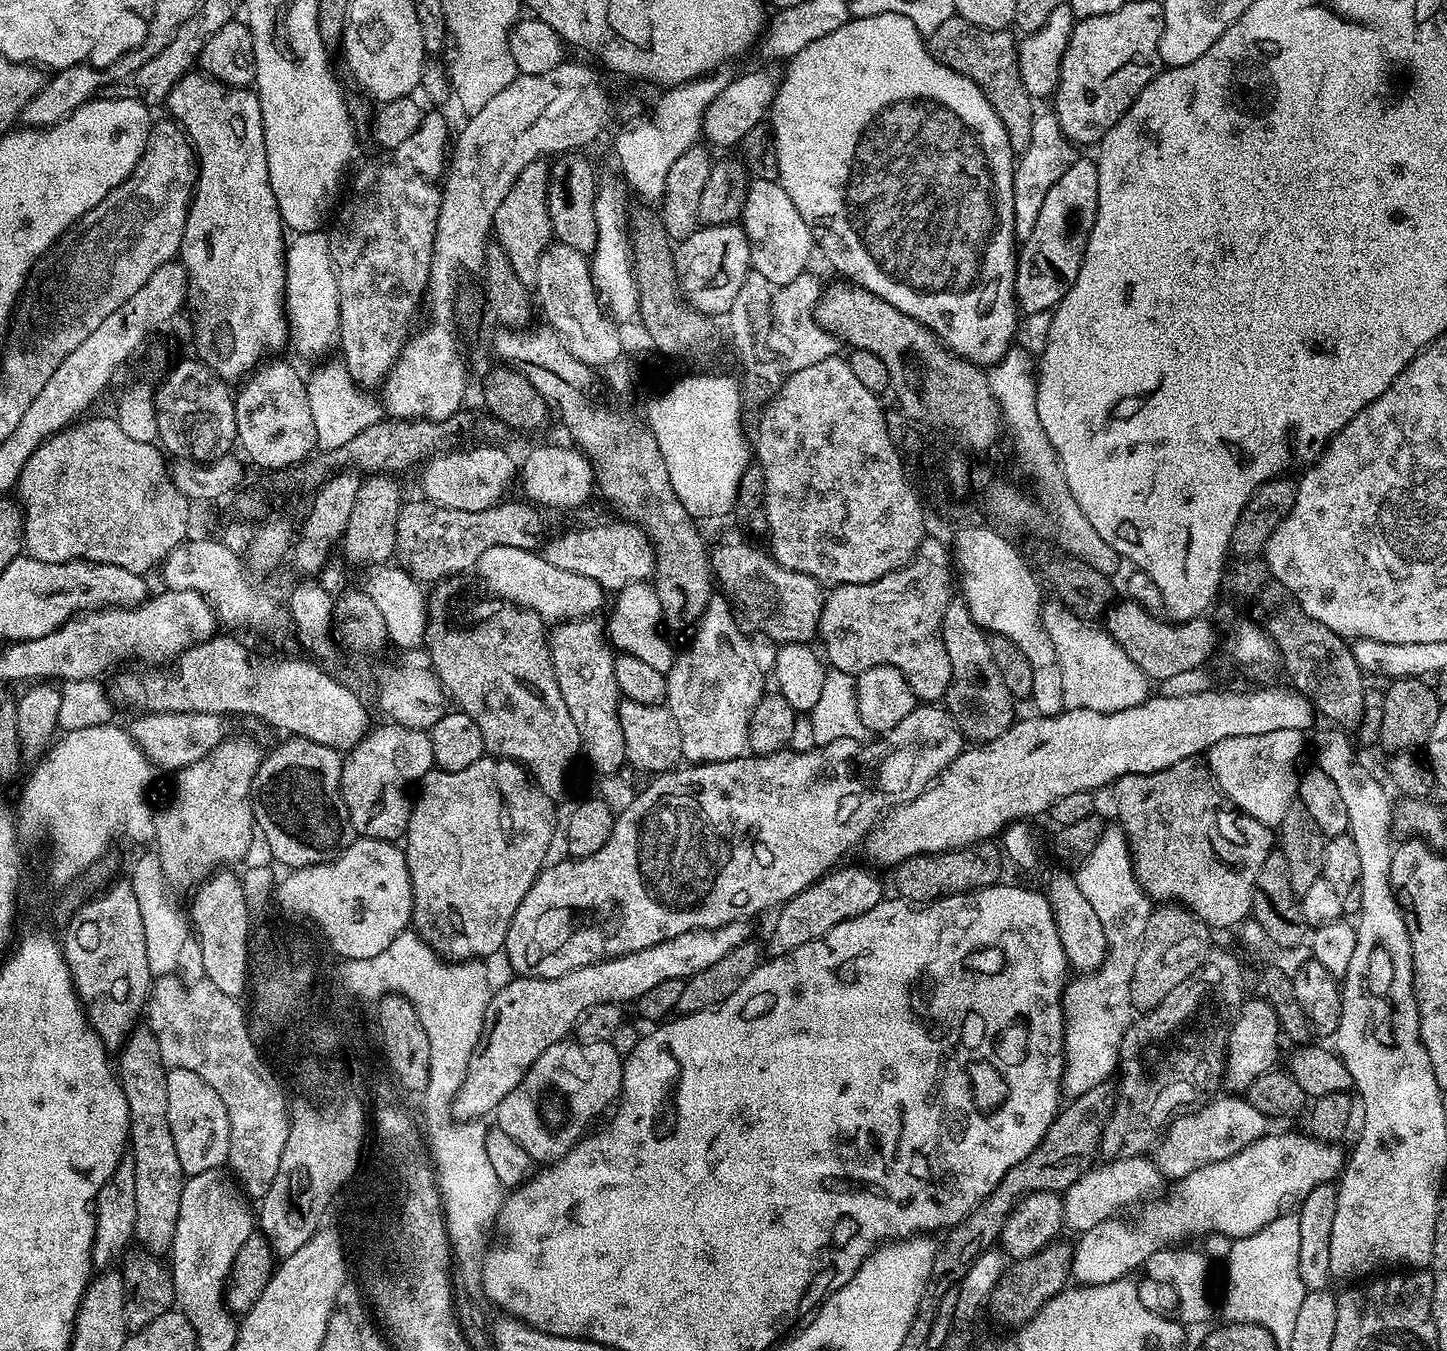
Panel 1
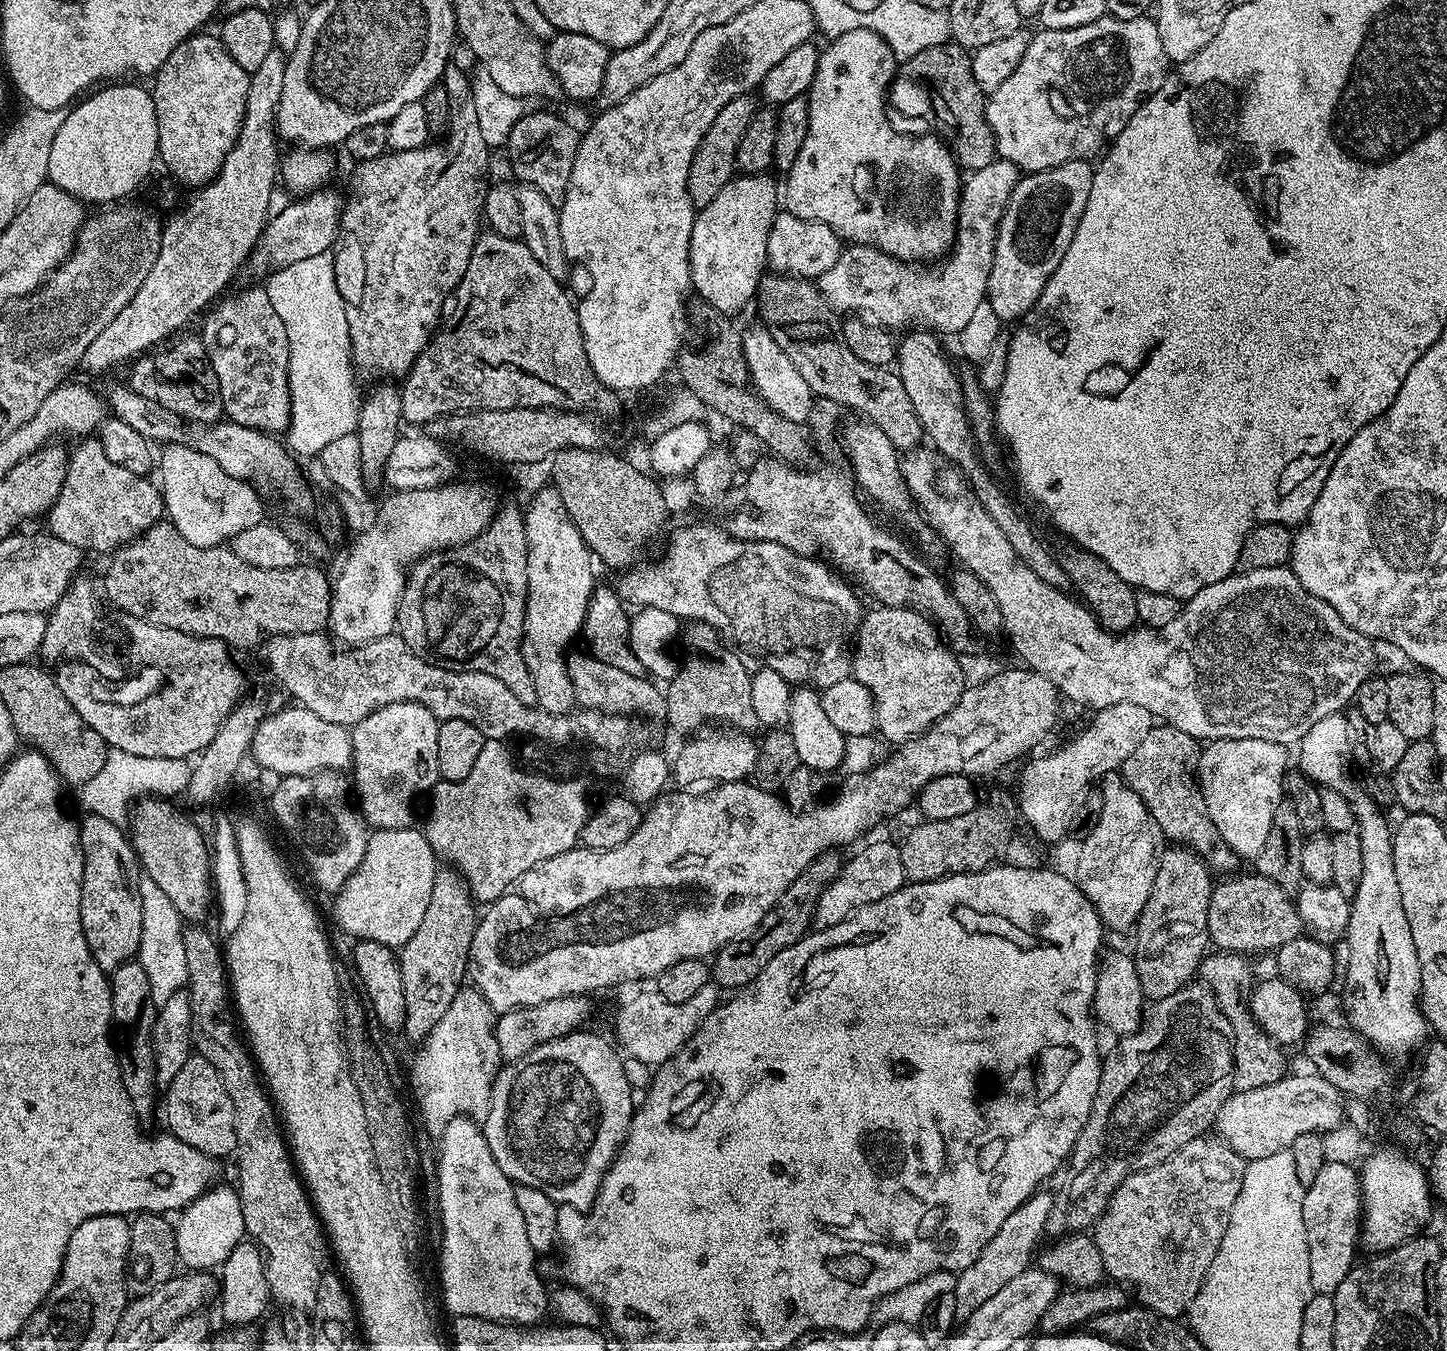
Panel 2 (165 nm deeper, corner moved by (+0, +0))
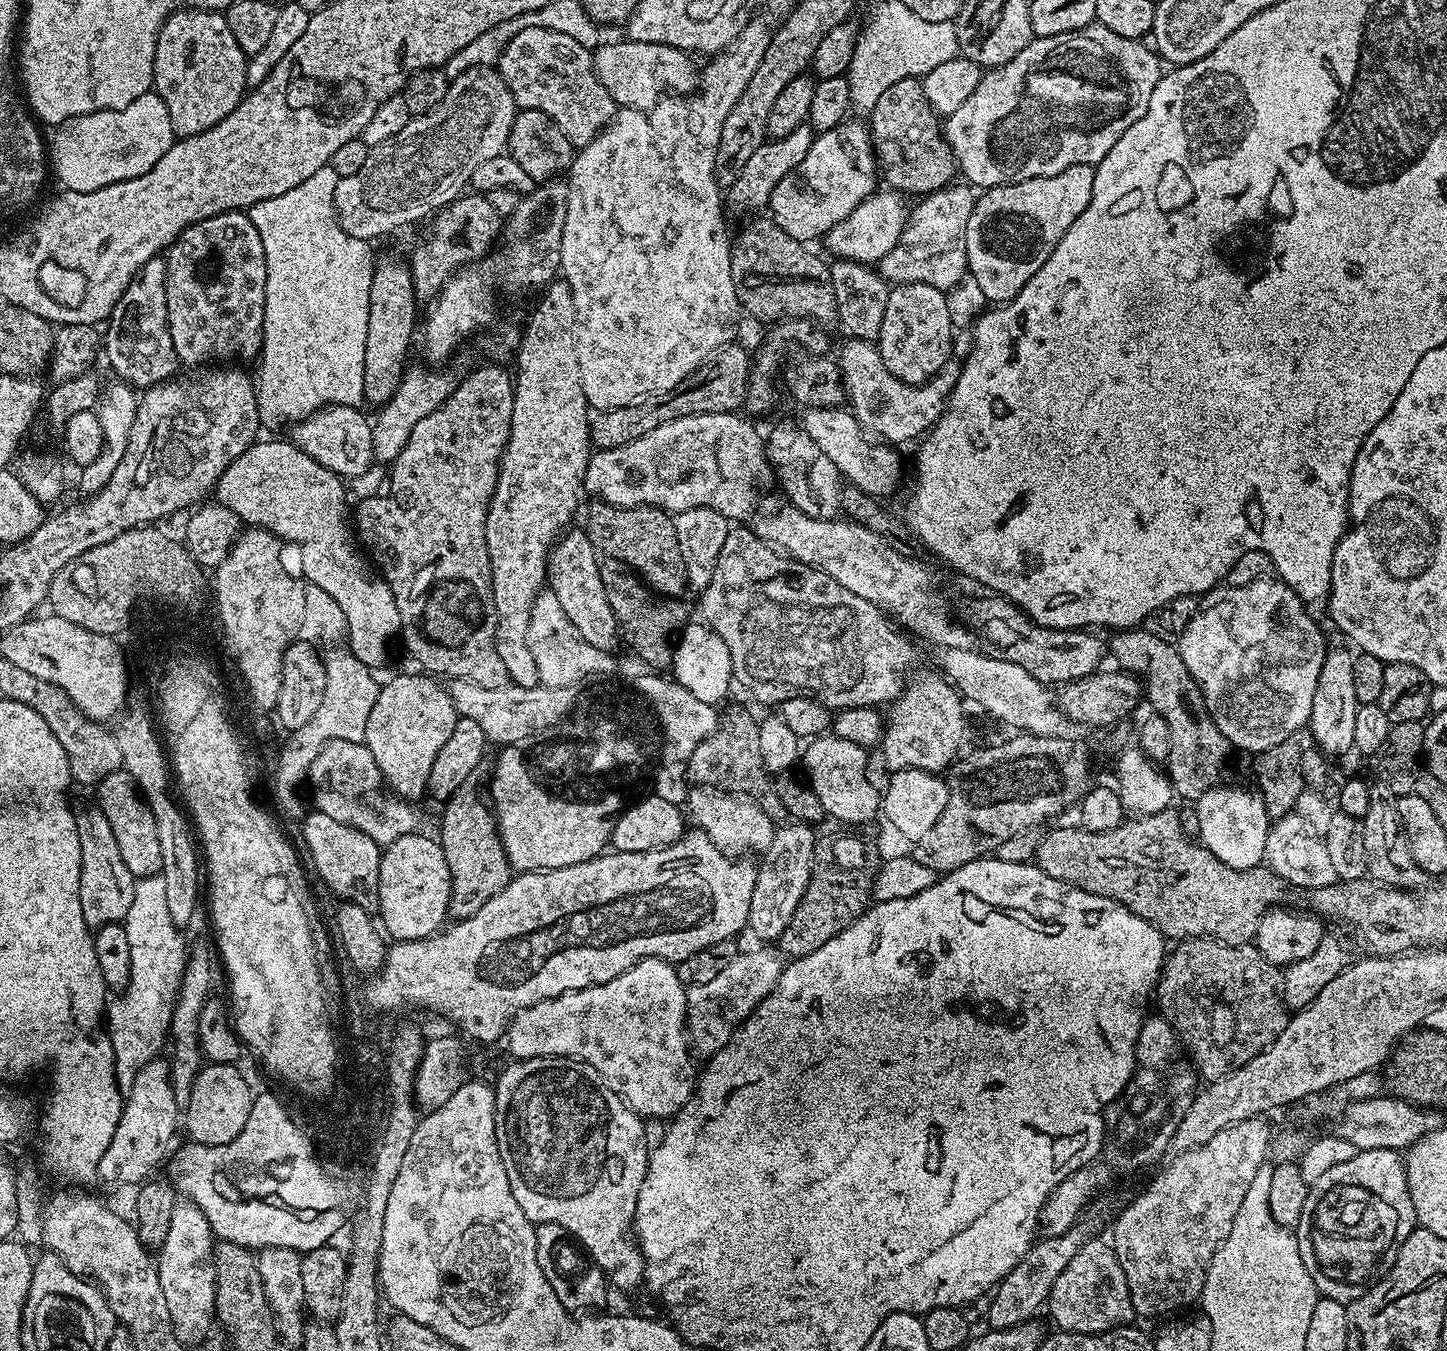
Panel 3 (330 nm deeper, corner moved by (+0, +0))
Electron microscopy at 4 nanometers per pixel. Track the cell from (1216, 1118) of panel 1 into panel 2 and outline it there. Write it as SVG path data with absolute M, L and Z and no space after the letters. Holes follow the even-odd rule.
M1285 1074L1278 1082L1270 1082L1270 1086L1258 1086L1258 1090L1233 1091L1222 1110L1218 1110L1214 1128L1220 1131L1217 1132L1219 1139L1229 1144L1244 1161L1287 1152L1302 1134L1323 1134L1345 1123L1345 1097L1339 1090L1317 1074L1292 1075Z

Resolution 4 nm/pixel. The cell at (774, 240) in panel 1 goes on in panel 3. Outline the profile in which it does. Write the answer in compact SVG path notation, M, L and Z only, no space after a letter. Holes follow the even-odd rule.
M880 190L875 194L864 197L863 202L842 222L830 229L828 235L823 237L825 244L837 260L853 260L859 264L869 266L879 265L880 260L894 250L902 230L908 225L910 215L909 205L904 205L905 197L895 190Z

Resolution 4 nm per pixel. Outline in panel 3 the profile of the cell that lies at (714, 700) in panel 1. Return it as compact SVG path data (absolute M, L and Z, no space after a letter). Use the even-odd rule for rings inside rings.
M692 786L688 790L686 812L697 829L708 835L710 842L718 846L724 855L744 858L748 852L763 854L771 844L777 825L756 805L755 800L731 792L721 792L719 788Z

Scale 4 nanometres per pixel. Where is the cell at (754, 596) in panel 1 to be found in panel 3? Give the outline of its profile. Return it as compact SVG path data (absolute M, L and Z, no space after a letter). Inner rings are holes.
M736 526L731 529L725 545L722 546L717 565L714 566L713 577L698 596L700 612L704 615L701 616L703 623L712 628L714 634L718 634L718 638L725 643L725 648L730 654L735 683L741 684L754 699L761 700L764 704L772 704L772 706L779 706L786 698L798 698L799 696L809 696L811 700L825 704L829 710L875 708L895 700L904 690L906 683L904 671L915 662L916 652L906 637L896 636L895 630L892 629L893 621L876 604L866 602L866 598L858 598L858 594L850 594L850 590L846 590L846 586L842 586L838 582L834 582L834 578L830 578L830 574L826 574L820 568L812 567L811 564L801 564L800 561L781 554L761 536L757 536L751 527L744 527L748 526Z

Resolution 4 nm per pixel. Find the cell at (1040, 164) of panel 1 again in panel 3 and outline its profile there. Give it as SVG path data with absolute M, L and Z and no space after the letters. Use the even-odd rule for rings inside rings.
M956 182L947 188L939 188L936 192L928 193L917 203L920 204L917 208L911 209L908 225L902 230L894 250L890 250L890 254L886 254L878 265L880 275L888 281L889 285L922 282L941 290L947 290L953 288L965 276L968 270L968 259L964 235L966 234L966 222L970 222L970 214L976 205L977 193L971 187L959 183Z

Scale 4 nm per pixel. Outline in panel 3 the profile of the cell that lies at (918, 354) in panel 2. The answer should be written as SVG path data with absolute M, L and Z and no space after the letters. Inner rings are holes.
M922 282L895 285L886 298L886 314L878 341L880 357L886 362L886 370L902 382L921 384L929 376L937 376L944 363L953 359L952 332L948 297L941 289Z

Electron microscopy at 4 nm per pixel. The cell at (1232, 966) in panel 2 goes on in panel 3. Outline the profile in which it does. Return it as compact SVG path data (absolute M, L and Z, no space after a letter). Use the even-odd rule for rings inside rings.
M1189 938L1175 945L1163 961L1160 978L1154 984L1154 1000L1160 1003L1159 1015L1170 1022L1179 1043L1192 1051L1195 1071L1211 1082L1246 1066L1286 1030L1290 1019L1282 999L1282 972L1252 944L1221 944L1207 938Z

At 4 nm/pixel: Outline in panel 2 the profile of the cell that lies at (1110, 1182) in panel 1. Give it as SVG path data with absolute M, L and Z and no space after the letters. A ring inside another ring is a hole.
M1205 1134L1199 1136L1197 1140L1186 1142L1186 1146L1182 1146L1182 1150L1175 1152L1166 1162L1142 1170L1138 1174L1130 1174L1130 1178L1126 1178L1126 1182L1122 1182L1118 1186L1118 1190L1110 1198L1106 1210L1094 1225L1094 1239L1098 1253L1102 1256L1107 1279L1121 1286L1127 1286L1129 1289L1137 1288L1136 1296L1140 1299L1137 1301L1149 1312L1156 1312L1159 1316L1180 1318L1187 1313L1210 1270L1210 1262L1214 1262L1214 1254L1218 1254L1218 1246L1222 1246L1222 1238L1225 1236L1226 1226L1230 1222L1230 1210L1234 1210L1234 1202L1238 1202L1238 1194L1242 1190L1242 1178L1246 1174L1246 1161L1229 1144L1225 1144L1219 1138L1211 1140L1210 1137L1211 1135Z

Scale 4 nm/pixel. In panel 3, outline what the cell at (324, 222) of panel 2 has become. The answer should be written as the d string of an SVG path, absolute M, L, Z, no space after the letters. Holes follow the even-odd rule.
M495 67L471 68L460 76L451 77L446 98L442 98L434 110L412 116L408 124L394 134L394 138L375 145L358 174L341 176L336 191L336 217L342 230L354 238L376 242L379 236L388 236L407 224L416 224L424 219L427 221L447 204L455 202L471 185L474 169L507 149L517 111L514 94L510 94Z

